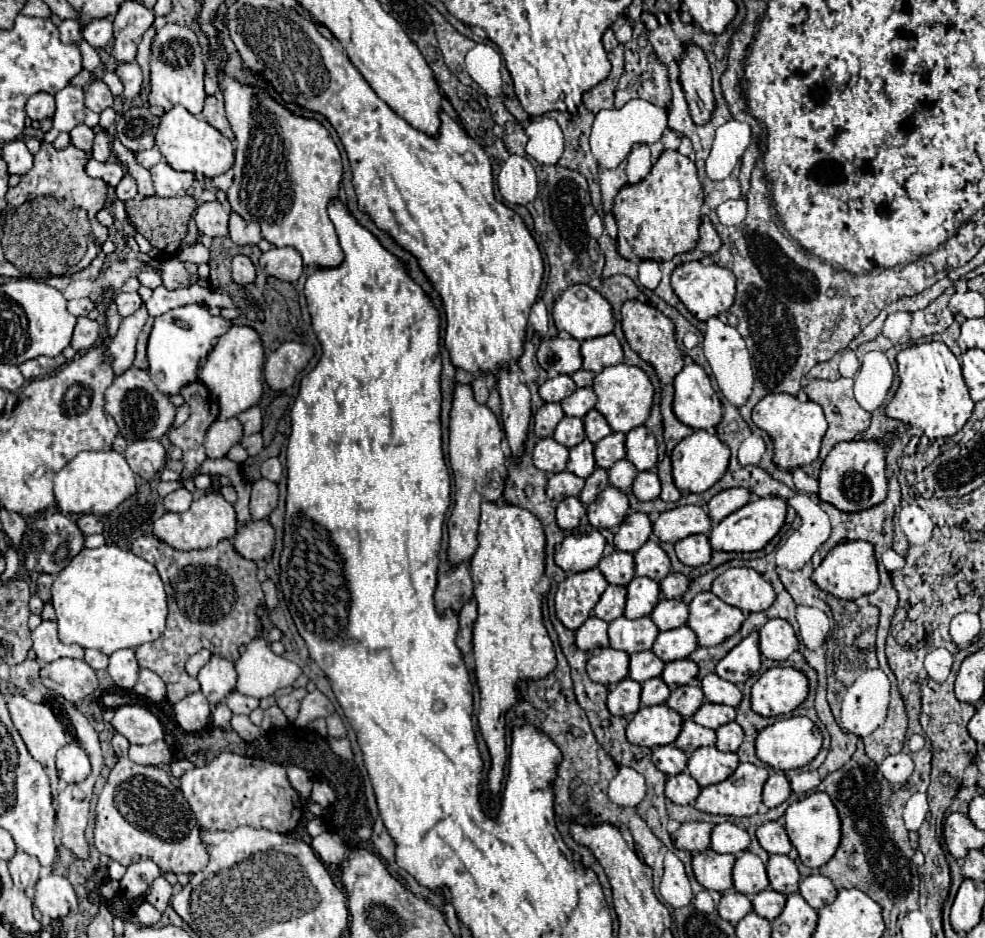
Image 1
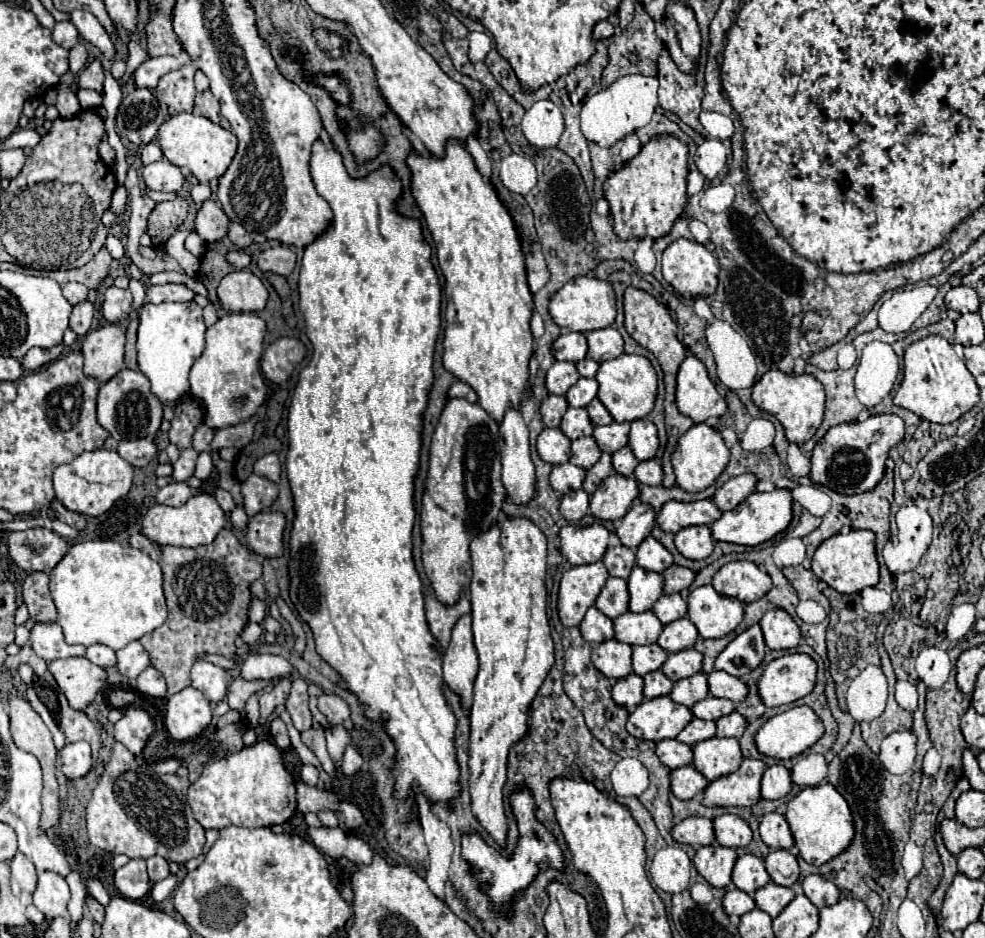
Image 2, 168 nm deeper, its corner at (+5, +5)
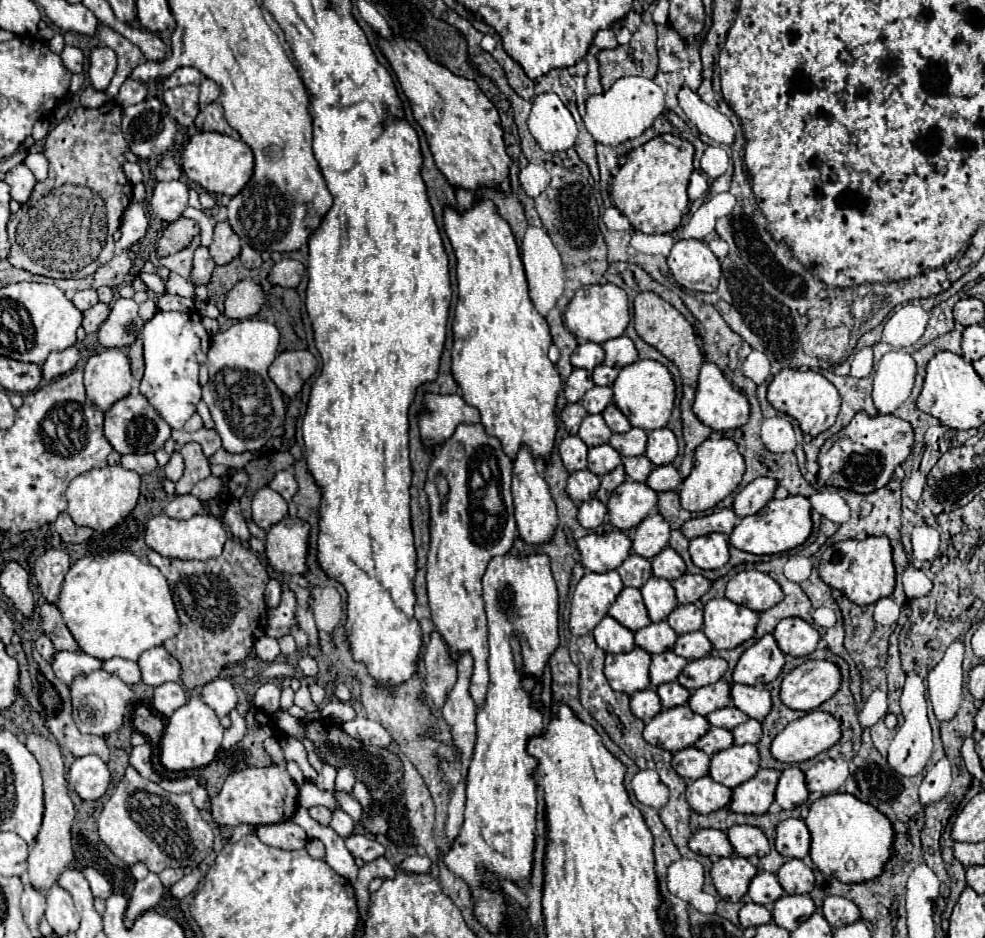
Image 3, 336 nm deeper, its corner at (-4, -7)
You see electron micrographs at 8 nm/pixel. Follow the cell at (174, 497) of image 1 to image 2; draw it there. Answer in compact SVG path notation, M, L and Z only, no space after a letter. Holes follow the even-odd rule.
M171 482L165 488L159 488L157 502L167 506L183 506L191 496L193 492L185 482Z

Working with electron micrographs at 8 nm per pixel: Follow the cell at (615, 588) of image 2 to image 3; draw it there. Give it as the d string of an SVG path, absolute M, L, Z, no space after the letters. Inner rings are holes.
M624 588L618 594L616 602L610 606L608 614L632 632L650 624L650 618L648 618L648 612L638 588Z

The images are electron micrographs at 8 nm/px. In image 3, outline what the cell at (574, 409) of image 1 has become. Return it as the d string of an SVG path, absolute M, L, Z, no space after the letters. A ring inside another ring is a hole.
M594 386L592 390L588 390L582 398L582 406L586 408L588 414L600 414L608 404L612 402L612 388L602 388L602 386Z

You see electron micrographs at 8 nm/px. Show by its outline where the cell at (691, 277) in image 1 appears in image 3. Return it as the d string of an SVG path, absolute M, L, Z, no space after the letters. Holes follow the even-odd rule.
M680 240L668 256L674 280L690 292L714 292L720 280L720 260L700 240Z

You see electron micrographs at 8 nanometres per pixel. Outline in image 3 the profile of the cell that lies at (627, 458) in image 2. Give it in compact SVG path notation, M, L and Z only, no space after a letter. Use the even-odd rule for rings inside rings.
M634 456L634 458L622 458L622 464L624 464L624 470L626 474L634 480L634 482L646 482L650 470L652 470L652 464L650 460L646 460L646 456Z

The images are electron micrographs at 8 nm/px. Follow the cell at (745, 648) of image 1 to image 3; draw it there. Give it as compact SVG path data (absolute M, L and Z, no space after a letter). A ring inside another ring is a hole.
M766 634L740 656L732 680L738 684L762 688L764 684L778 678L782 666L784 666L784 654L778 648L774 636Z

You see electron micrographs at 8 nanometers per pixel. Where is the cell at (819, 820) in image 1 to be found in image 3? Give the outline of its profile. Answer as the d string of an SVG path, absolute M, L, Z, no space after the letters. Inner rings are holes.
M828 794L812 802L808 816L804 818L812 844L810 858L814 866L828 876L836 876L840 882L864 882L880 876L882 866L892 852L894 830L884 814L874 806L860 802L852 794Z

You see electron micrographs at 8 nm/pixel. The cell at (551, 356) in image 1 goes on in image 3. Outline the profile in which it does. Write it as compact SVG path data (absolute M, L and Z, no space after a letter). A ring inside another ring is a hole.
M582 342L574 350L574 356L570 358L574 368L584 368L588 372L592 372L594 366L602 364L602 360L604 360L604 350L600 344L594 344L594 342Z

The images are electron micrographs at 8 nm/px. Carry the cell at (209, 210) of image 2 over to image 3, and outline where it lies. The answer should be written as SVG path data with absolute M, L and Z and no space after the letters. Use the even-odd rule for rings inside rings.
M220 220L214 226L214 240L210 244L210 254L214 258L216 264L228 264L232 258L236 258L240 254L240 240L234 234L234 230L230 228L230 224L226 220Z

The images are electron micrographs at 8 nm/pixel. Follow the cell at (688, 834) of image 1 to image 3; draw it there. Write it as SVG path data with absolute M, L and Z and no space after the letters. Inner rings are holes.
M698 830L692 834L690 842L688 842L690 850L696 852L696 854L702 854L702 856L732 856L734 850L732 850L732 844L726 836L726 832L722 830Z

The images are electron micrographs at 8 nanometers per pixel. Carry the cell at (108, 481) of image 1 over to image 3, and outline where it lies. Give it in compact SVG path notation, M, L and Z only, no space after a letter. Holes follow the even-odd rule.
M104 466L104 468L94 468L88 470L80 476L76 476L68 490L68 514L72 516L76 526L88 526L92 530L110 530L118 522L122 522L132 508L138 502L138 492L140 492L140 476L132 470L118 466Z

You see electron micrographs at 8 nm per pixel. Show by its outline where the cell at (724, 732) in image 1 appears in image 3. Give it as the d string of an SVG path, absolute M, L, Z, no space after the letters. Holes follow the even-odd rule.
M748 720L740 726L736 726L732 730L734 736L734 744L742 746L742 744L756 744L762 738L762 726L758 720Z

